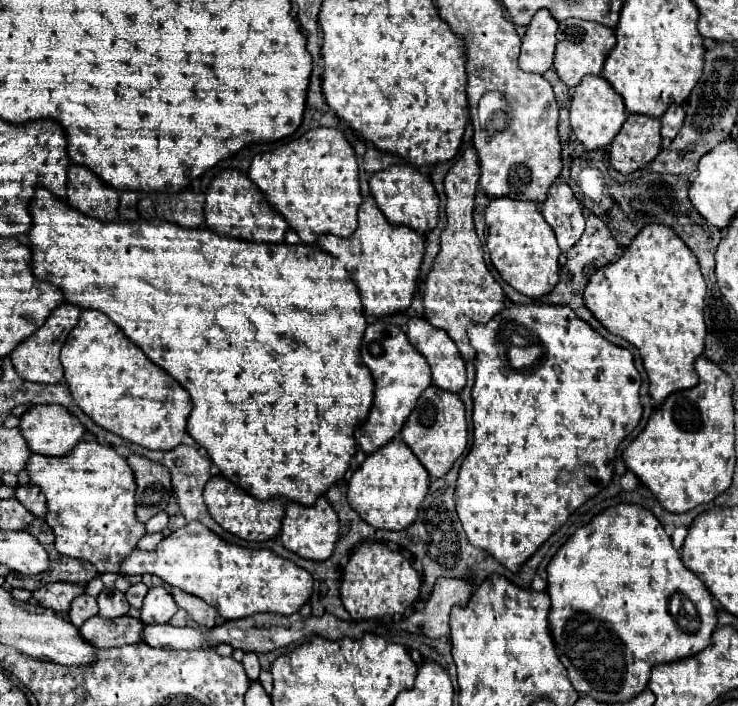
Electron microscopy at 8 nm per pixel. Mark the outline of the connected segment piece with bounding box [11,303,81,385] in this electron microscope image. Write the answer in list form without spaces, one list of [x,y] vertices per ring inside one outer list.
[[[63,303],[61,307],[57,307],[51,317],[45,321],[45,325],[35,331],[29,339],[25,339],[25,343],[21,343],[13,353],[11,353],[11,361],[13,367],[17,369],[17,373],[33,383],[45,383],[45,385],[57,385],[63,379],[63,365],[59,361],[59,351],[67,341],[69,331],[77,325],[81,309],[77,305],[71,303]]]

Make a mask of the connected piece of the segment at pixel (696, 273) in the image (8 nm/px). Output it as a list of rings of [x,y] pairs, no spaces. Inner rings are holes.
[[[651,223],[643,231],[639,231],[631,245],[625,249],[625,253],[619,257],[619,261],[601,267],[591,277],[589,285],[585,287],[583,299],[587,309],[601,321],[601,325],[609,333],[629,341],[633,347],[639,349],[643,367],[651,383],[649,393],[657,405],[661,405],[671,393],[697,385],[699,377],[693,369],[693,363],[705,349],[705,281],[691,249],[679,239],[673,229]]]

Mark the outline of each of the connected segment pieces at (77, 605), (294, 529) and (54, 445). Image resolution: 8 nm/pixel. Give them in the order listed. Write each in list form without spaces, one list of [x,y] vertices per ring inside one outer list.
[[[79,595],[73,599],[73,605],[69,609],[69,619],[75,627],[81,627],[89,617],[97,615],[97,601],[91,595]]]
[[[319,497],[319,501],[313,507],[303,507],[299,503],[289,503],[283,519],[281,529],[281,543],[285,549],[293,551],[295,555],[309,559],[309,561],[325,561],[333,555],[335,543],[339,537],[339,519],[333,511],[331,503],[325,497]]]
[[[61,405],[31,407],[19,425],[33,453],[47,457],[65,457],[83,439],[85,427]]]

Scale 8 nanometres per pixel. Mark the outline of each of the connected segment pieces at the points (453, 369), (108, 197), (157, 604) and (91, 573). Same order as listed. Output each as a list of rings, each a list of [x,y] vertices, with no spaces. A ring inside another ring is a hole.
[[[413,317],[407,323],[407,337],[427,359],[433,373],[433,385],[451,393],[461,393],[467,385],[465,361],[451,337],[443,329],[437,329],[429,325],[427,319],[419,317]]]
[[[71,165],[67,175],[67,201],[73,209],[99,221],[117,221],[119,191],[105,185],[95,173],[81,165]]]
[[[151,587],[141,607],[141,621],[145,625],[169,623],[169,619],[177,613],[177,609],[179,609],[177,603],[173,601],[171,593],[165,587]]]
[[[53,543],[45,545],[45,549],[49,553],[49,569],[41,573],[41,585],[51,581],[67,581],[67,583],[85,585],[99,575],[95,565],[91,565],[89,561],[81,561],[81,559],[73,559],[73,557],[65,557],[57,553]]]

